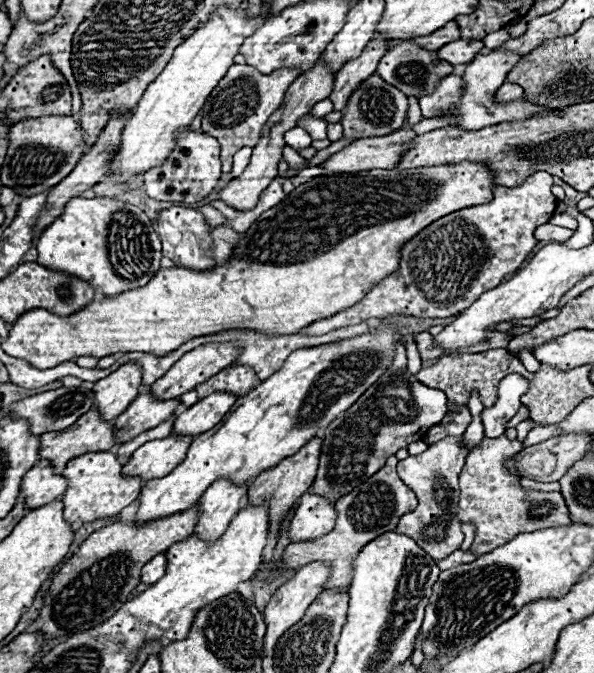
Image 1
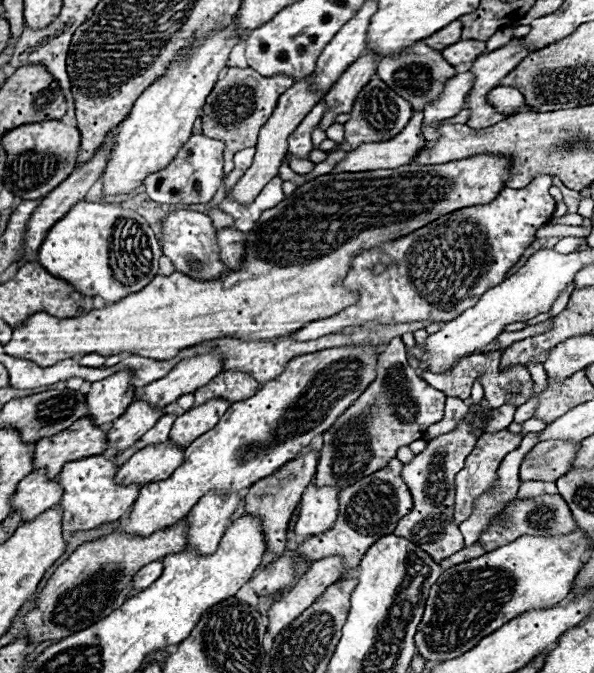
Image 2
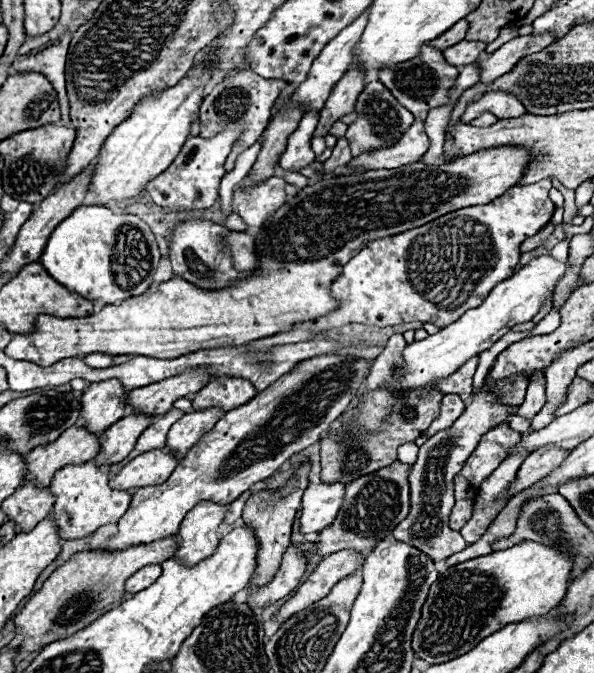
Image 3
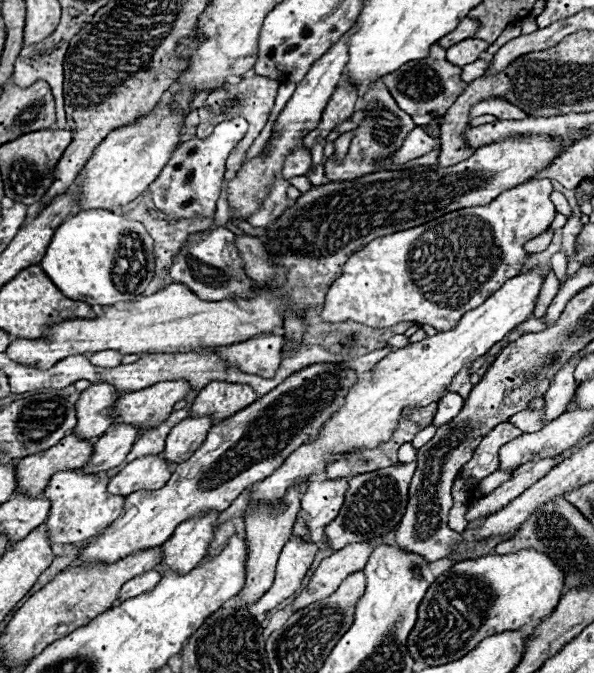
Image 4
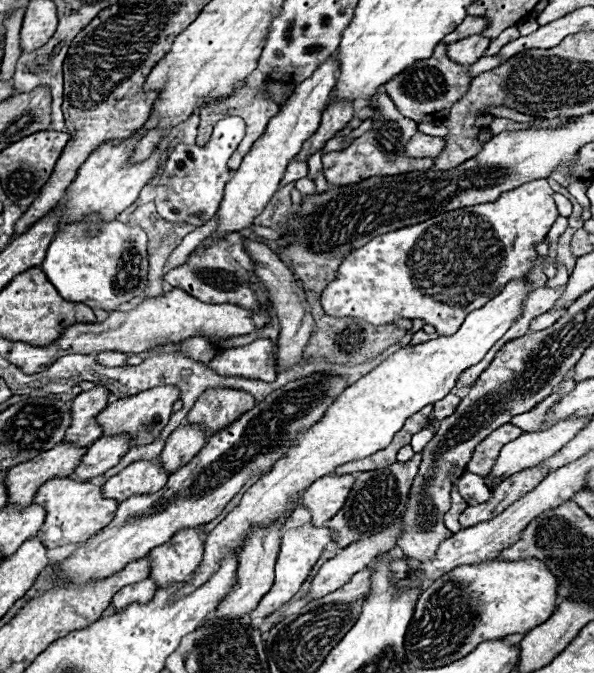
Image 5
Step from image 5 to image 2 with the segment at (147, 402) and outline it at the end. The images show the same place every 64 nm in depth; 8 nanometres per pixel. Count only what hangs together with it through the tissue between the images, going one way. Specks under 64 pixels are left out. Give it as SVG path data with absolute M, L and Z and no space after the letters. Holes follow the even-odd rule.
M210 350L206 354L196 354L192 358L180 360L172 372L144 388L136 390L136 400L146 400L154 406L168 406L180 396L196 392L196 388L208 384L224 368L222 354Z

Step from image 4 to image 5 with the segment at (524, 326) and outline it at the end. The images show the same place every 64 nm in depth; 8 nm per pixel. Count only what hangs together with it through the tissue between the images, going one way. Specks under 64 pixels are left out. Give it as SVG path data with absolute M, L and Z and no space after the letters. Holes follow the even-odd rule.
M563 308L560 310L556 310L556 312L553 313L547 312L545 314L542 314L530 323L529 329L532 332L546 329L551 325L553 325L554 322L556 322L556 320L560 318L562 315L564 315L565 313L566 313L566 309Z

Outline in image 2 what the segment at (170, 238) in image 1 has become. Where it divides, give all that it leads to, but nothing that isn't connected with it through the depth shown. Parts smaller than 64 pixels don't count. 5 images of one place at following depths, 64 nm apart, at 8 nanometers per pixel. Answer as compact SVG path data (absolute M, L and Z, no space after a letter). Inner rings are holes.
M174 210L162 220L162 252L168 256L178 272L184 272L192 278L212 280L222 276L228 268L220 262L216 228L212 226L210 216L194 210Z

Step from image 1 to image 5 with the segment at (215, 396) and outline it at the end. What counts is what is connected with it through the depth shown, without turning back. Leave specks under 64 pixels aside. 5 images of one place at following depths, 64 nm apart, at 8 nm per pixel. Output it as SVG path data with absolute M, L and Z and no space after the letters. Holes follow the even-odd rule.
M184 424L168 436L166 446L158 460L164 466L164 470L168 474L172 474L182 464L188 464L192 460L192 456L196 456L196 452L200 452L200 448L204 448L204 444L206 444L204 428L196 426L196 424Z

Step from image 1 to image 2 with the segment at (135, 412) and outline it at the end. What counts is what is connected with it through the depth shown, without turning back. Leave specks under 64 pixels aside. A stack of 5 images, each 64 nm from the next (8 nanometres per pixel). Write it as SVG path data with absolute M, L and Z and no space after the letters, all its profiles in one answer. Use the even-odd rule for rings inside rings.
M134 400L128 410L112 422L108 428L108 448L114 452L122 452L130 448L144 432L148 432L162 416L166 414L166 408L150 406L144 400Z

